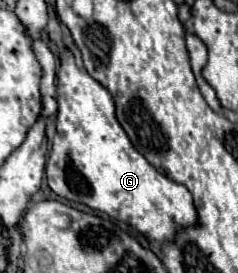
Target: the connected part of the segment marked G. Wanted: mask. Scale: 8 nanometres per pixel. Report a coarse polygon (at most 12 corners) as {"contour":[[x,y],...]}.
{"contour":[[60,49],[56,195],[160,245],[190,191],[132,147],[112,95]]}

